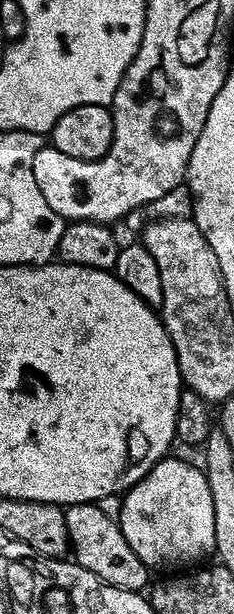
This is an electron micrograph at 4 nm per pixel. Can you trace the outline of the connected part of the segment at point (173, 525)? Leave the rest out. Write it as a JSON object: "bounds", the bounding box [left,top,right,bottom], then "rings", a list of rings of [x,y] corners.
{"bounds":[119,457,217,569],"rings":[[[166,457],[160,459],[142,479],[137,480],[134,487],[124,492],[119,514],[119,526],[127,545],[135,549],[139,561],[143,561],[150,569],[156,567],[177,567],[173,569],[189,569],[200,564],[208,555],[217,550],[215,545],[215,505],[211,501],[211,489],[207,485],[207,477],[200,466],[188,463],[185,459]]]}

